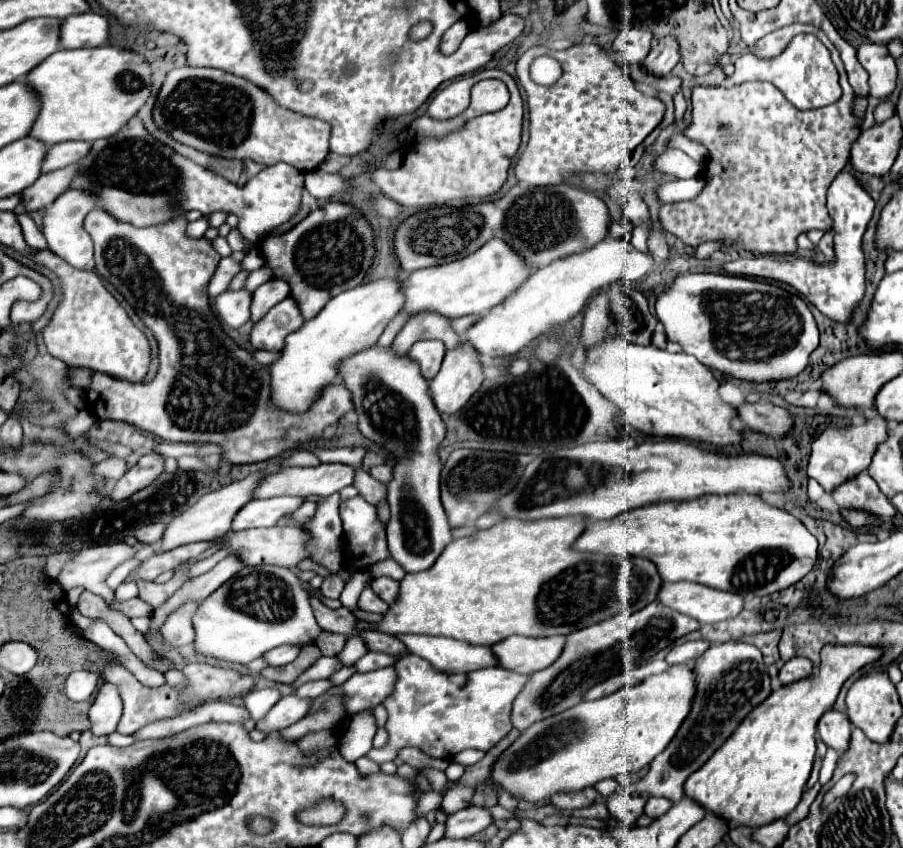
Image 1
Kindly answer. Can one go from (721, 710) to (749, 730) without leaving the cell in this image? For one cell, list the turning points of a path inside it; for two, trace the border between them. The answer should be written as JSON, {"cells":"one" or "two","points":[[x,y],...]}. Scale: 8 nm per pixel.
{"cells":"two","points":[[704,765],[724,745],[730,738],[730,735],[736,732],[738,725],[743,723],[744,719],[761,702],[768,699],[773,692]]}

